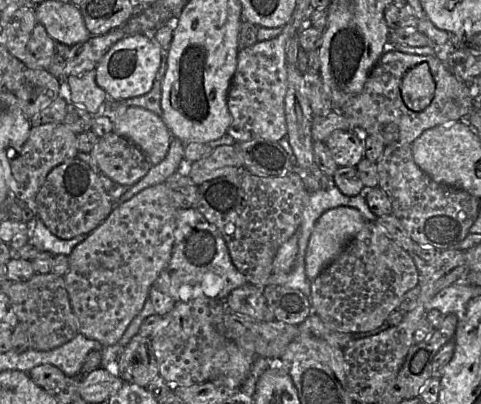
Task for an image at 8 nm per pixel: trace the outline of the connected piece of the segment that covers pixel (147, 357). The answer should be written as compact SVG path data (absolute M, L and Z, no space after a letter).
M136 334L119 358L119 377L126 382L146 388L159 376L159 366L149 337Z

